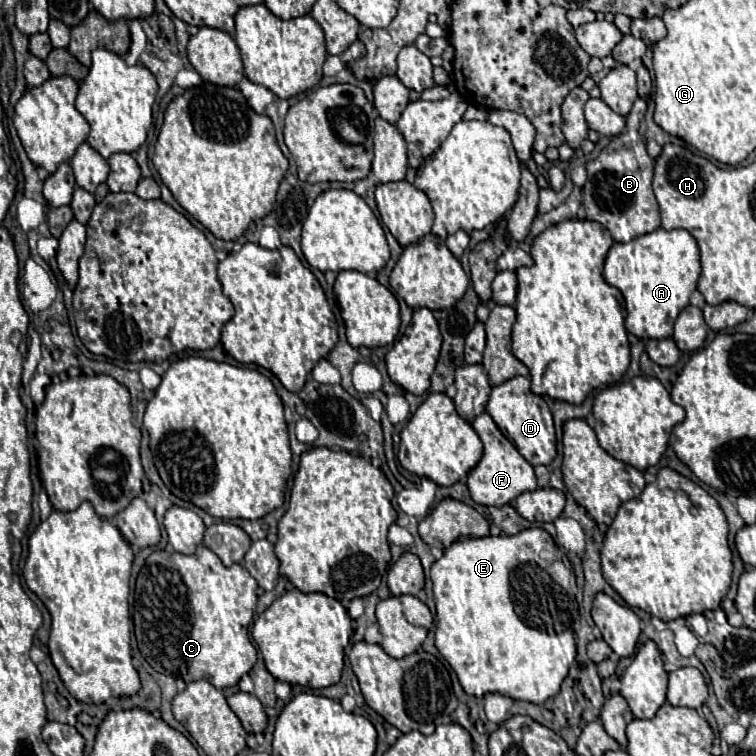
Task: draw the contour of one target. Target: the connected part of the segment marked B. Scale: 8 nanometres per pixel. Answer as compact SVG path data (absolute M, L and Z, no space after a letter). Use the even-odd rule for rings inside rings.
M636 99L632 111L626 117L626 129L616 135L594 161L586 163L588 181L582 187L586 219L602 223L614 237L614 241L632 241L644 233L650 233L660 227L658 203L652 193L652 175L654 161L646 151L646 143L638 133L640 119L646 113L646 99ZM634 125L634 133L628 129Z

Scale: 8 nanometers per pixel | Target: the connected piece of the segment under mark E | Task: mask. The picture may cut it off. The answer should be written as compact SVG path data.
M530 527L530 529L524 529L522 533L514 533L514 535L500 533L498 537L494 537L494 535L460 537L450 547L444 549L444 555L438 561L434 561L430 575L432 575L432 583L434 583L434 601L436 601L436 617L438 617L436 649L444 655L444 659L456 671L456 675L458 675L458 679L460 679L460 683L462 683L462 687L468 695L484 697L486 693L496 691L496 693L502 693L510 699L544 703L548 697L556 695L560 691L560 683L568 675L568 667L576 657L576 643L574 643L574 629L572 629L572 615L570 615L570 605L574 601L572 587L570 587L572 571L556 559L556 543L544 529Z

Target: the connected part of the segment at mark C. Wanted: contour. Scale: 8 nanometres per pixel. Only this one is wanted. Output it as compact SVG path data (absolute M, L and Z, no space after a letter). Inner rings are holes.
M200 545L194 555L182 555L172 549L150 553L136 577L132 613L134 635L142 657L154 671L182 677L186 683L206 679L216 689L234 687L256 663L256 647L248 637L248 627L256 609L256 591L258 585L254 577L240 563L226 567L206 545Z

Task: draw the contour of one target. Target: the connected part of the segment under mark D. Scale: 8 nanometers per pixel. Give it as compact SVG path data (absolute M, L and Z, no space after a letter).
M512 377L502 385L492 387L486 411L492 415L498 429L516 445L520 455L532 465L548 465L556 457L556 435L552 413L542 397L532 393L528 377Z

